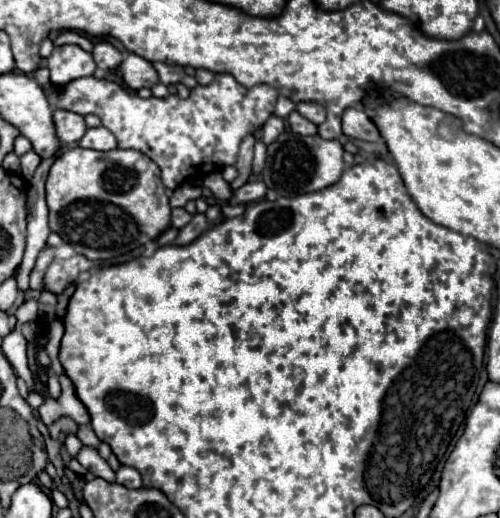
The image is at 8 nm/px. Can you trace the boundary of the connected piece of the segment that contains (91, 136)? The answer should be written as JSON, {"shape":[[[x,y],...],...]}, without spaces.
{"shape":[[[99,126],[99,128],[87,128],[85,136],[79,140],[79,146],[105,152],[117,148],[117,140],[105,126]]]}

